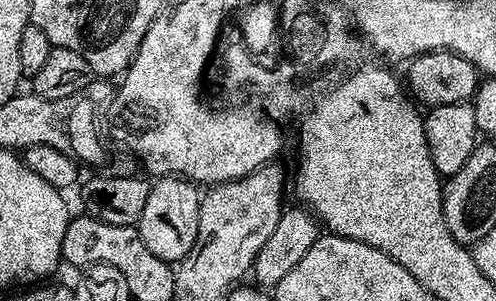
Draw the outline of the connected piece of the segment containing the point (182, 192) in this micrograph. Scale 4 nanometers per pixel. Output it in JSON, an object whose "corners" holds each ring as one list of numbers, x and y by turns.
{"corners":[[163,176,152,181,147,202,143,206,143,214,137,219,135,225,137,233,147,242,147,250,155,254,155,258,170,262,180,262,193,251,195,238,199,230,199,206,201,205,202,193,198,185,192,180,183,180,179,176]]}

